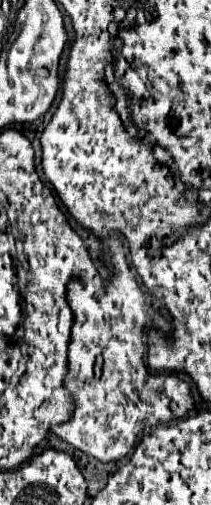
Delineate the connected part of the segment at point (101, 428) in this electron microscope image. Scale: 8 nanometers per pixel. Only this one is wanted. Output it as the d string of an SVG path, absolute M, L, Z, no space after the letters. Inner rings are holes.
M112 237L110 247L112 275L106 281L107 306L99 306L96 297L85 291L79 278L67 285L66 301L72 309L74 325L68 345L68 375L64 389L74 403L74 413L70 421L50 427L50 433L102 463L126 457L136 447L146 425L182 419L194 409L192 389L186 381L174 373L156 375L148 371L144 361L148 332L150 329L169 331L171 326L152 309L152 301L136 283L118 237Z

